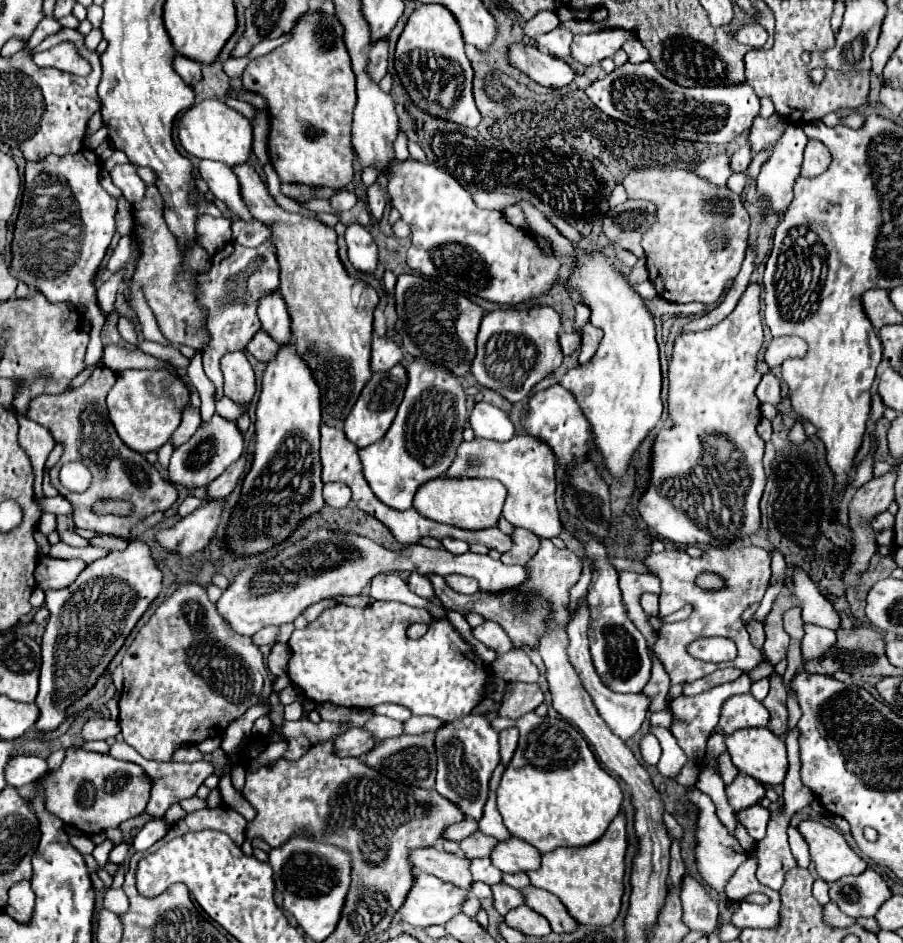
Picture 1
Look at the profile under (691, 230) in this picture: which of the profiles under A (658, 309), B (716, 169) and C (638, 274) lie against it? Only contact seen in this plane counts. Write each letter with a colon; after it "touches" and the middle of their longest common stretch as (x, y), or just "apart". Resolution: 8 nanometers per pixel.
A: touches (679, 302)
B: touches (707, 180)
C: touches (646, 268)

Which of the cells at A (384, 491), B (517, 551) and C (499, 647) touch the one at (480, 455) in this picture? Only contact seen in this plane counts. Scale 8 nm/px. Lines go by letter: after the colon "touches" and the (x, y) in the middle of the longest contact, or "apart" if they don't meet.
A: touches (455, 457)
B: touches (529, 531)
C: apart

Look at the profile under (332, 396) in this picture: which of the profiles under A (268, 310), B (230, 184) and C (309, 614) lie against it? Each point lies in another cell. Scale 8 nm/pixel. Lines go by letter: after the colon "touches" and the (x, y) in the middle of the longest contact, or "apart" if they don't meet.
A: touches (288, 314)
B: touches (240, 193)
C: apart

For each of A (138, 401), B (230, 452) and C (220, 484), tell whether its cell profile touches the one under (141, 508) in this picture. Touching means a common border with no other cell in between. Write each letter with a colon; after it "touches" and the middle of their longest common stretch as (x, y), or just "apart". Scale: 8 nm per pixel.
A: touches (113, 424)
B: touches (174, 484)
C: apart

